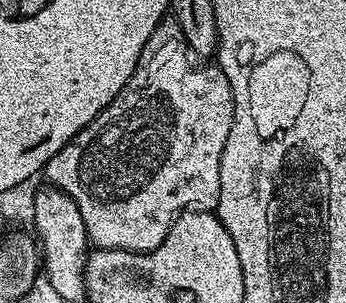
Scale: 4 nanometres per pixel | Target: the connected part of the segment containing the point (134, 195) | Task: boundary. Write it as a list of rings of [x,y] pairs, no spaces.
[[[165,19],[154,27],[150,39],[146,39],[146,47],[142,47],[142,55],[134,67],[134,75],[118,91],[118,95],[112,100],[99,115],[94,118],[54,159],[44,164],[42,177],[47,184],[54,189],[61,189],[78,203],[78,211],[82,211],[82,223],[86,223],[88,240],[96,249],[129,249],[132,253],[149,253],[154,247],[158,247],[166,239],[172,222],[185,211],[212,211],[215,210],[220,194],[220,164],[222,163],[222,151],[226,147],[226,139],[230,135],[230,127],[234,123],[234,95],[230,87],[230,79],[221,71],[219,64],[205,63],[193,53],[186,43],[186,35],[182,35],[182,27],[174,19]]]

